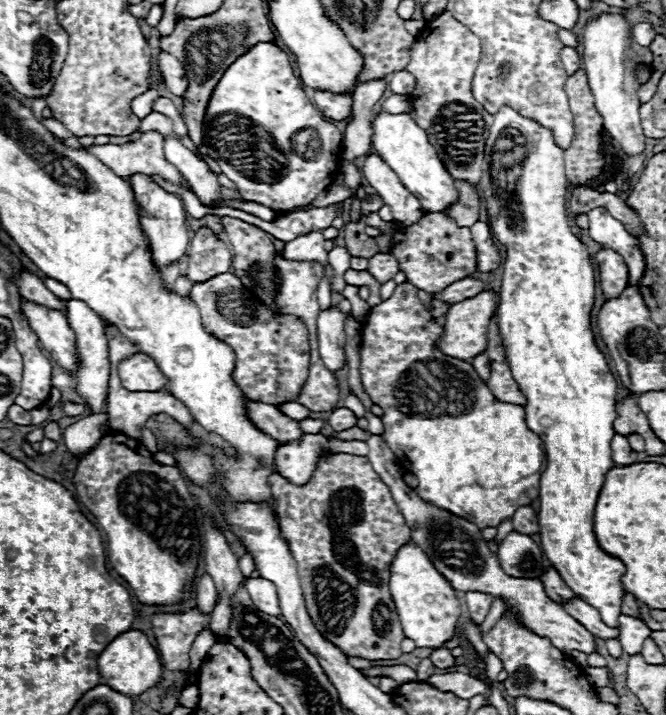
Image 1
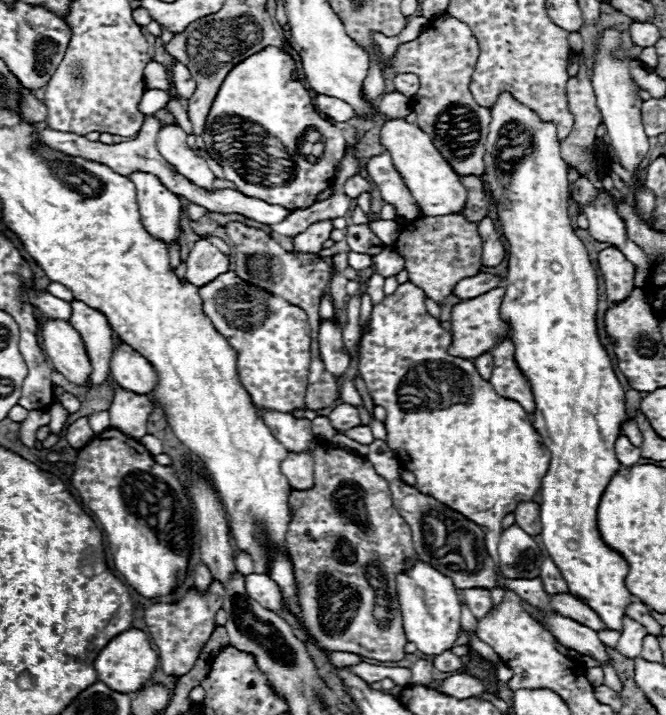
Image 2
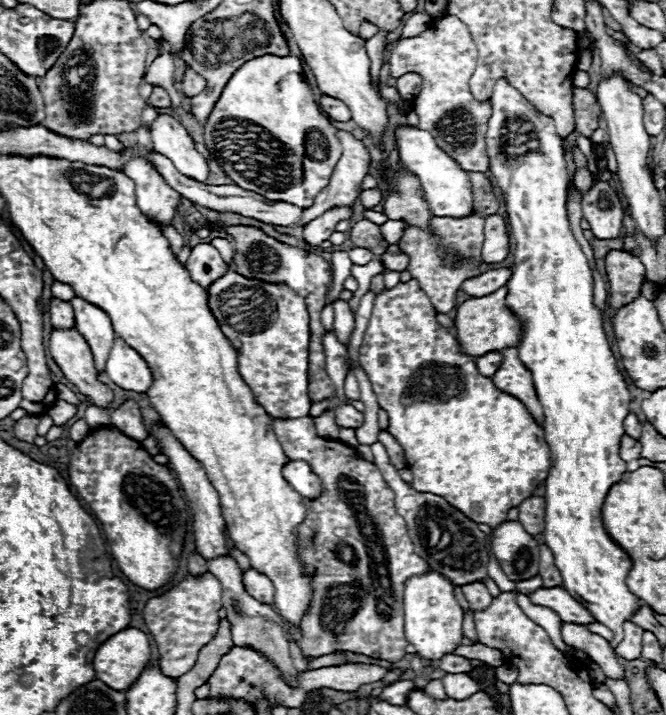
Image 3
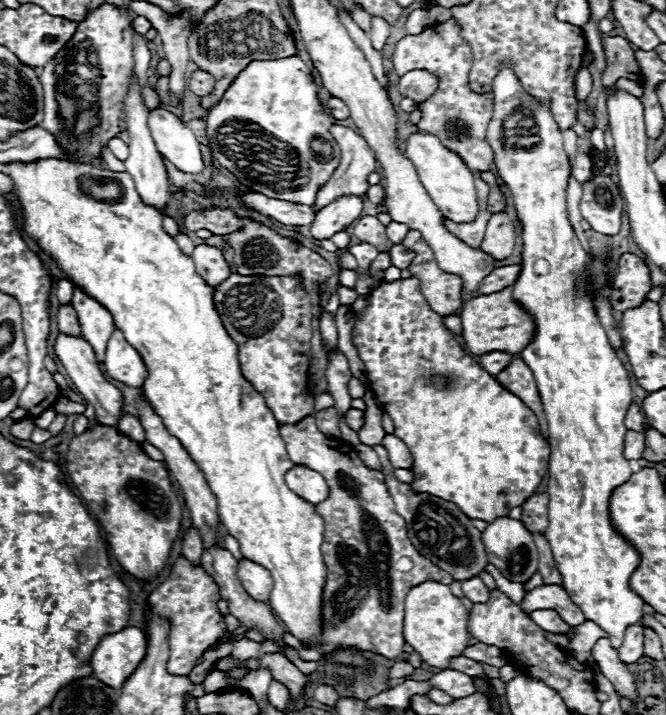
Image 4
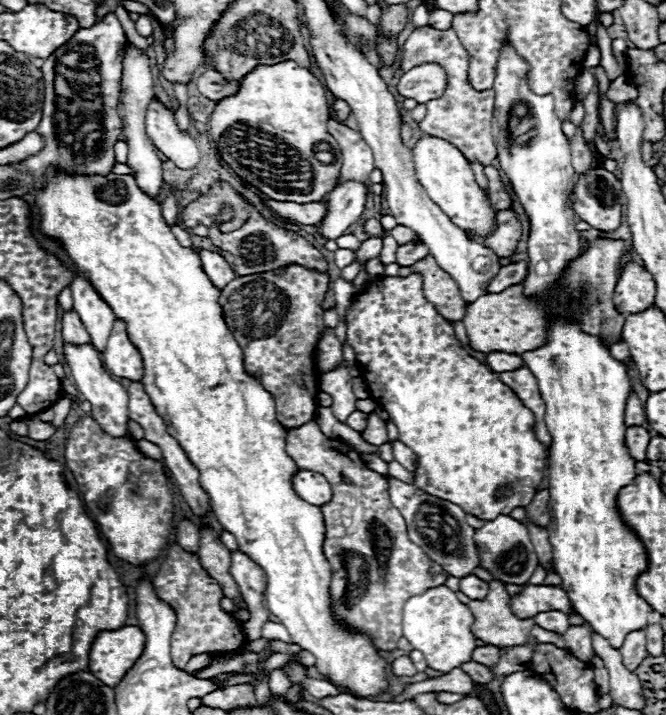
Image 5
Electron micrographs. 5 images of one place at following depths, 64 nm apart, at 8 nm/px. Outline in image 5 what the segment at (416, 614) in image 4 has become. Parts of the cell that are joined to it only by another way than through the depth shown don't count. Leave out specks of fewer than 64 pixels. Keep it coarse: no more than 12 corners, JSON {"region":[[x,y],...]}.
{"region":[[448,586],[406,600],[404,638],[450,672],[478,646]]}

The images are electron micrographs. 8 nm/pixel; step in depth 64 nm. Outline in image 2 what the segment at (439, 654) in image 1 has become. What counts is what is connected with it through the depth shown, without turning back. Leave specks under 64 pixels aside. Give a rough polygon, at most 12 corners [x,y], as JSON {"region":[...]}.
{"region":[[448,650],[434,656],[434,666],[440,672],[456,672],[462,660]]}

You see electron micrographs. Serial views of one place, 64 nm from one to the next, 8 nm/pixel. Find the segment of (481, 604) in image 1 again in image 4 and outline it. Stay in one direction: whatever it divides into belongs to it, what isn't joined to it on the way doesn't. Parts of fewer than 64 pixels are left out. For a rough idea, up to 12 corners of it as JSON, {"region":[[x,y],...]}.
{"region":[[480,578],[464,580],[462,592],[474,604],[490,598]]}

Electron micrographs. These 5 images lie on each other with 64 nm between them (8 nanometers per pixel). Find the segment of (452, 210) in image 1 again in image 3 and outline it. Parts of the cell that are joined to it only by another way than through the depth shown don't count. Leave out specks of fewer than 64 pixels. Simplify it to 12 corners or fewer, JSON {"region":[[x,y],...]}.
{"region":[[470,172],[472,212],[496,214],[500,202],[486,174]]}

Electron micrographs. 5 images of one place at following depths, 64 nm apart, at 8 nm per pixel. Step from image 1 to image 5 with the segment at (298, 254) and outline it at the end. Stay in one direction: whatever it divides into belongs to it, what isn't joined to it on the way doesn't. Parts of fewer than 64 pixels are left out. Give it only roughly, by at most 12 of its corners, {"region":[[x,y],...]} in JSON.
{"region":[[348,182],[330,192],[328,212],[316,226],[334,240],[354,224],[368,188]]}

